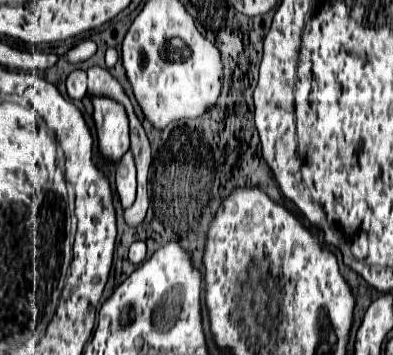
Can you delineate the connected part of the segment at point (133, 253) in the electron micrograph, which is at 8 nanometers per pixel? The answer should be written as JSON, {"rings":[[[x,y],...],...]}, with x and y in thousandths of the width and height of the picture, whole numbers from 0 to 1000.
{"rings":[[[341,682],[326,704],[326,732],[336,744],[356,744],[356,738],[366,738],[366,727],[372,727],[372,687],[366,682]]]}

